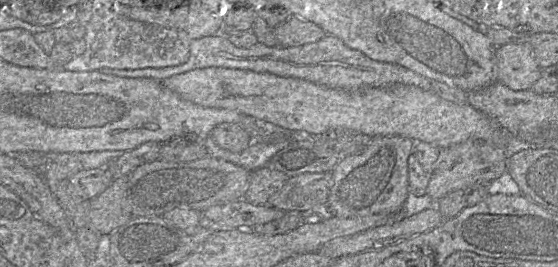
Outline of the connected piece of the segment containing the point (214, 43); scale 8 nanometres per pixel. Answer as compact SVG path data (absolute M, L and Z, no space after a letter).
M217 34L190 41L188 59L179 65L161 68L115 69L104 67L97 71L122 78L152 78L165 80L176 74L202 68L229 68L257 73L270 73L279 77L307 80L329 88L355 90L362 87L380 87L389 84L408 84L423 90L432 89L432 80L427 79L397 64L378 62L362 52L346 46L339 38L325 35L322 39L302 46L269 47L257 41L248 48L233 45L224 34Z

